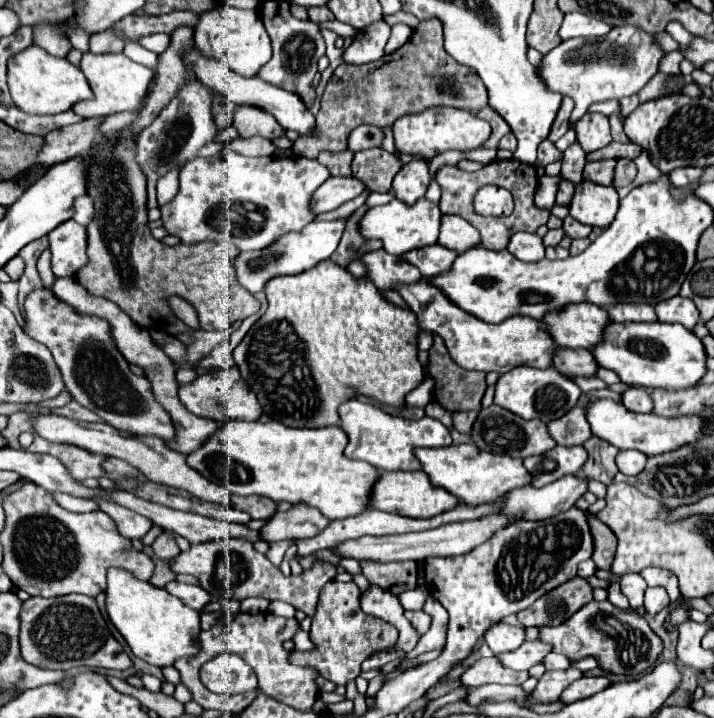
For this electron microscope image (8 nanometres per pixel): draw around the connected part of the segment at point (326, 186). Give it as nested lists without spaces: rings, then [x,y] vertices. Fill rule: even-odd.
[[[354,176],[328,178],[316,190],[316,196],[312,196],[312,208],[316,208],[316,214],[336,210],[344,202],[348,202],[348,200],[356,198],[358,194],[362,194],[364,188],[366,188],[364,182],[358,180],[358,178],[354,178]]]

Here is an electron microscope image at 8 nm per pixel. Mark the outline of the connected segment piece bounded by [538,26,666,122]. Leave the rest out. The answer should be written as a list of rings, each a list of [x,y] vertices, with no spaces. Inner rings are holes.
[[[634,26],[614,28],[608,36],[602,38],[570,38],[548,52],[542,60],[542,68],[538,70],[544,76],[548,88],[560,92],[562,96],[570,96],[576,104],[572,112],[572,122],[578,122],[590,104],[604,100],[620,100],[624,96],[632,96],[642,90],[648,80],[658,74],[660,60],[664,58],[664,50],[656,44],[654,36],[642,32]],[[634,34],[636,34],[636,50],[634,50]]]

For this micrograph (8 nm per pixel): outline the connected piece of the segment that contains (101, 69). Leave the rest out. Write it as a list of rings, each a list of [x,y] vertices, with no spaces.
[[[86,52],[80,62],[80,70],[86,76],[94,98],[82,100],[72,106],[72,110],[82,118],[100,118],[118,112],[136,112],[142,106],[142,100],[148,92],[148,86],[154,78],[154,72],[148,66],[132,62],[124,54],[92,54]]]

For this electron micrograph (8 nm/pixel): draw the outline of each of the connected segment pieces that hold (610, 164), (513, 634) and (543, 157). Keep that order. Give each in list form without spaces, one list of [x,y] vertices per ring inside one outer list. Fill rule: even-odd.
[[[604,160],[604,162],[588,162],[590,170],[584,170],[584,178],[592,180],[596,184],[602,186],[612,186],[612,178],[614,178],[614,160]]]
[[[494,624],[486,632],[486,644],[494,654],[504,654],[520,648],[526,640],[526,630],[522,626],[508,626],[508,624]]]
[[[544,140],[544,144],[540,144],[540,148],[538,148],[536,166],[538,166],[538,168],[540,168],[540,166],[544,168],[544,166],[548,166],[548,164],[560,160],[560,158],[562,158],[562,152],[560,152],[550,140]]]

